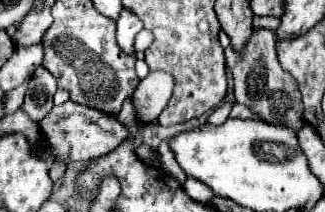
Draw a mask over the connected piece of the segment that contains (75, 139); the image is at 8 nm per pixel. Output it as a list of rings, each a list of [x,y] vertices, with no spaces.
[[[67,100],[61,106],[53,106],[51,112],[37,124],[39,124],[39,128],[43,128],[43,134],[47,136],[47,146],[51,148],[51,152],[43,152],[43,148],[39,148],[37,150],[39,156],[43,156],[45,160],[55,160],[55,162],[63,162],[63,164],[85,162],[85,160],[105,156],[111,150],[115,150],[129,136],[129,130],[115,116],[109,116],[95,108],[81,106],[71,100]]]

